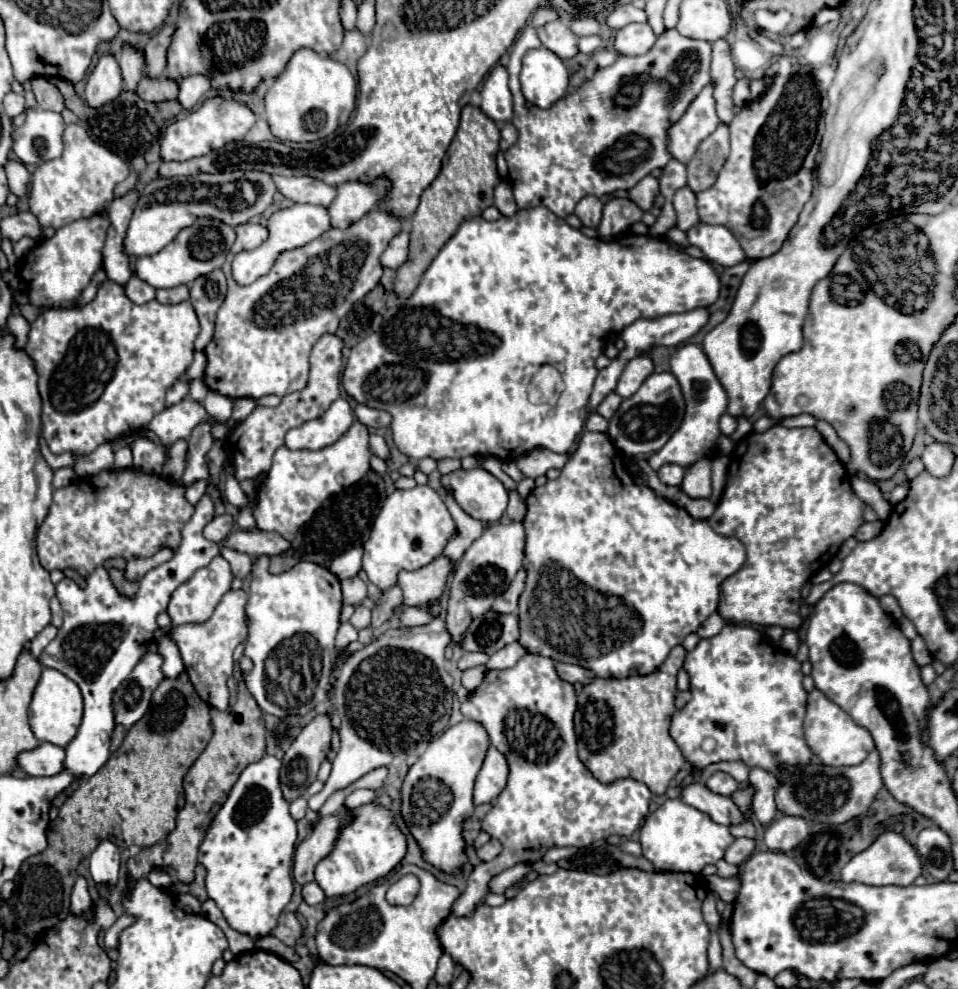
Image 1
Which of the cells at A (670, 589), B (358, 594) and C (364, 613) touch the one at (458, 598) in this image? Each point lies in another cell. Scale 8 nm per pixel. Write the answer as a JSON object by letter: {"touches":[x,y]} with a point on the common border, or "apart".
{"A":{"touches":[525,542]},"B":"apart","C":"apart"}

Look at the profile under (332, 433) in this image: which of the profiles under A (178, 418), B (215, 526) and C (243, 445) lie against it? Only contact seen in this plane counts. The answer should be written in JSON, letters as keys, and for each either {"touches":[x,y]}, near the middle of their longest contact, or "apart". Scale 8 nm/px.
{"A":"apart","B":"apart","C":{"touches":[310,419]}}

